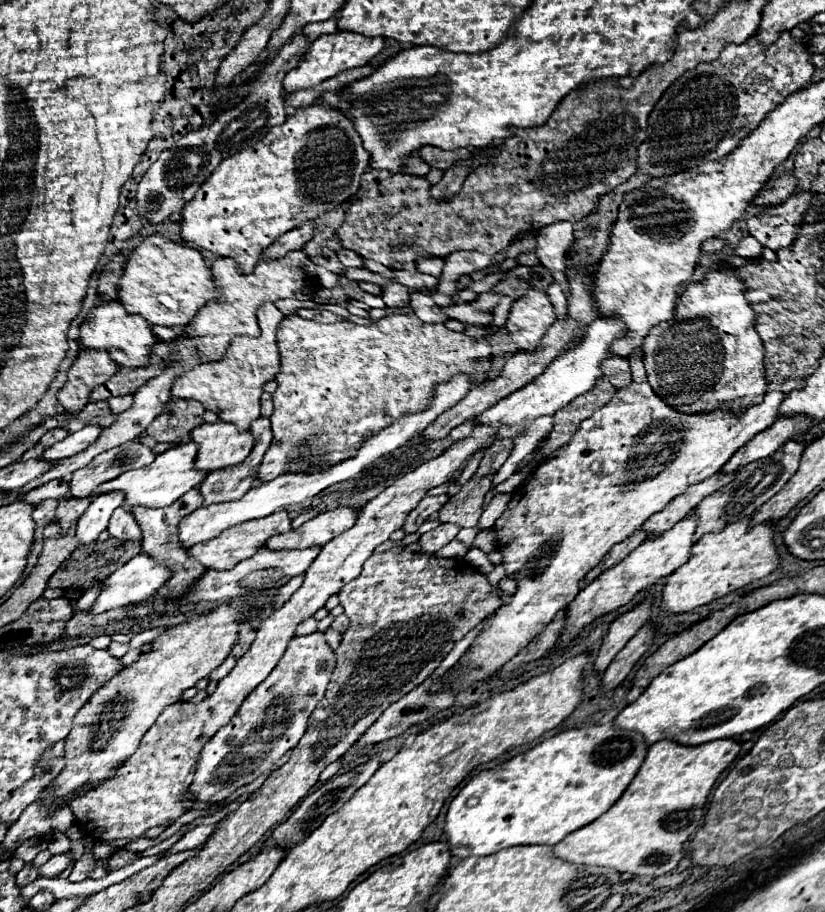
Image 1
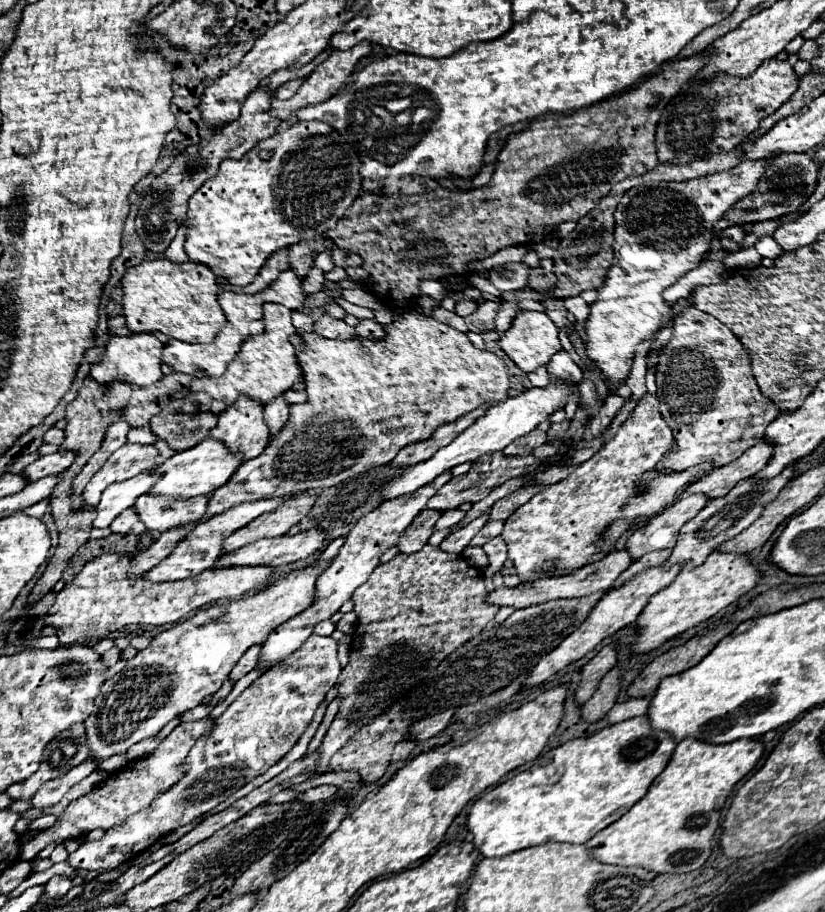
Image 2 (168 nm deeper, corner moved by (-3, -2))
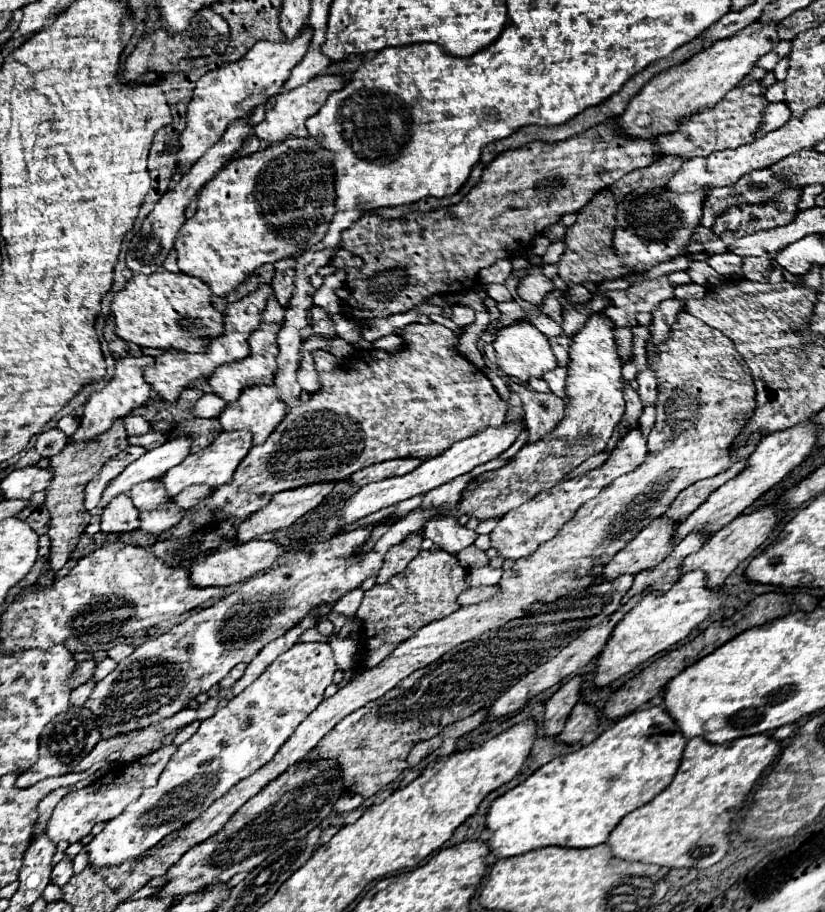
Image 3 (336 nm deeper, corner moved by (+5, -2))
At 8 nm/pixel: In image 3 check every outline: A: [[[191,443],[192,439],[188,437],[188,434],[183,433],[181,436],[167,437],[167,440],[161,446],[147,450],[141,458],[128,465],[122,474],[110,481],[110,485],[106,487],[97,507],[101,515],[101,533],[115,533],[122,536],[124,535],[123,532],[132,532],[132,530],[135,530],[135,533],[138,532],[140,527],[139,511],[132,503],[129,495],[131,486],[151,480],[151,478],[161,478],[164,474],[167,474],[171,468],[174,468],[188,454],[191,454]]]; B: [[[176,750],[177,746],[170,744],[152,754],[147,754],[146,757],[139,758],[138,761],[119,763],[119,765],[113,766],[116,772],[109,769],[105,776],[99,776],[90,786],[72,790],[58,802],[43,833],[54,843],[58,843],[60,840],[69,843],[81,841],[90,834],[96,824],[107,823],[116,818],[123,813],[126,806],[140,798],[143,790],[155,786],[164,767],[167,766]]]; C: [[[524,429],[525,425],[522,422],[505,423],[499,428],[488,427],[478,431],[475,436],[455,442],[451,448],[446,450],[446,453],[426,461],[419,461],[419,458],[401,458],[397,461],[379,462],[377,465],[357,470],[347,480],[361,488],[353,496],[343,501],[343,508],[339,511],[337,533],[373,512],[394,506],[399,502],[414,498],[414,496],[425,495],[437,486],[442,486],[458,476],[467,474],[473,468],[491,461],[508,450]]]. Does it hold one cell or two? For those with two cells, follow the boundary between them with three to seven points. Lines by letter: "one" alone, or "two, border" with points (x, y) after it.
A: two, border (128, 495), (123, 492), (114, 496), (100, 512)
B: one
C: two, border (421, 461), (414, 469), (400, 476), (388, 477), (385, 480), (374, 481), (361, 487)

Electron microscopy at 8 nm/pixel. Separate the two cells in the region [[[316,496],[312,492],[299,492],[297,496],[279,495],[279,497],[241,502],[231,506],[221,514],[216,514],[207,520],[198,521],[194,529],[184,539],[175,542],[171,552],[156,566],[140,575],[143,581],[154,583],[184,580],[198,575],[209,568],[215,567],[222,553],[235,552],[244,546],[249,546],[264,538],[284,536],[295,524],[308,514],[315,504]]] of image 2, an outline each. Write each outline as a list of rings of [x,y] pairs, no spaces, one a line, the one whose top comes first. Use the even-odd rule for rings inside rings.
[[[299,492],[276,510],[262,514],[249,525],[238,529],[222,541],[223,553],[235,552],[264,538],[284,536],[295,524],[308,514],[315,504],[316,496],[312,492]]]
[[[279,495],[279,497],[258,499],[252,502],[241,502],[222,511],[221,514],[198,521],[194,525],[194,529],[184,539],[175,542],[175,546],[171,547],[171,552],[166,558],[162,559],[156,566],[150,567],[150,570],[144,572],[140,577],[143,581],[154,583],[171,582],[193,577],[215,567],[218,557],[223,553],[222,541],[238,529],[249,525],[256,518],[262,517],[262,514],[276,510],[287,501],[292,500],[293,497],[293,495]]]

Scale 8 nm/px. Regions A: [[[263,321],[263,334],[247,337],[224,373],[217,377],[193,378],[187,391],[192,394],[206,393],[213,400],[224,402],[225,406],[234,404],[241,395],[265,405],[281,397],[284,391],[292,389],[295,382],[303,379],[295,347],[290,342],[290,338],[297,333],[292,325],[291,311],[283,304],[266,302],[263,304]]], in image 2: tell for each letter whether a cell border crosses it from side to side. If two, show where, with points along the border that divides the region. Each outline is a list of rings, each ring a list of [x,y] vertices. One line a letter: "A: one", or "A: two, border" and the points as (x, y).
A: one

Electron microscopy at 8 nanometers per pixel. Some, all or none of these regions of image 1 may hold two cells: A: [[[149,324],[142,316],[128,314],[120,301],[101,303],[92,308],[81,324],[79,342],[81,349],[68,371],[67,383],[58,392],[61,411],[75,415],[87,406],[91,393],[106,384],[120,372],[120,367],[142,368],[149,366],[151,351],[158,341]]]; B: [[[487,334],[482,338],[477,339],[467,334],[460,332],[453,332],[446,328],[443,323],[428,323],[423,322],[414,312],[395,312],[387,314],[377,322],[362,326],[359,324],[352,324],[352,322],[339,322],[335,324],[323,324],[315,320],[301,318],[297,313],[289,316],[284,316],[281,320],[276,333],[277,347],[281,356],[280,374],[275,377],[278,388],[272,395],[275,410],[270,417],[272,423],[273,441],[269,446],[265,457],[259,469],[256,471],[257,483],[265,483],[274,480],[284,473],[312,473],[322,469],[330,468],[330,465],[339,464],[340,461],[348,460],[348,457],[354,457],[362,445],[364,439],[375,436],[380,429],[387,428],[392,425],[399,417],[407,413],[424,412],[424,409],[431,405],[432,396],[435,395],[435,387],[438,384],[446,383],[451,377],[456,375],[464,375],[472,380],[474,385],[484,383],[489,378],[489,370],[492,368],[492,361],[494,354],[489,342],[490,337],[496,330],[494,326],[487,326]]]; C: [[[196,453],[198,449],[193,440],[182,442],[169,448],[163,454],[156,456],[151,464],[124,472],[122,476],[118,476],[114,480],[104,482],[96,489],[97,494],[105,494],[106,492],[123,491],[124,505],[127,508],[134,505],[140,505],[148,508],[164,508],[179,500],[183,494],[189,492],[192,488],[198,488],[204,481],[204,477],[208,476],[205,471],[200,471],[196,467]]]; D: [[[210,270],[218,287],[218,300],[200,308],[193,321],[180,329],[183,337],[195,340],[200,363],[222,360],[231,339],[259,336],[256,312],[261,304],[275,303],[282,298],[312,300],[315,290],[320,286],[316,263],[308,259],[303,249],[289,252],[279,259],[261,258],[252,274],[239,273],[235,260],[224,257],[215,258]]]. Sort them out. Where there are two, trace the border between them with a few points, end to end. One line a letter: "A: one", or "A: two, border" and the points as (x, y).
A: two, border (81, 349), (103, 349), (119, 367)
B: one
C: one
D: one

